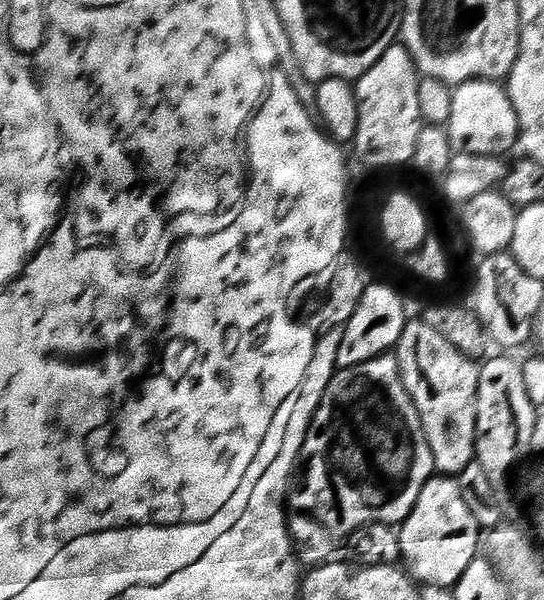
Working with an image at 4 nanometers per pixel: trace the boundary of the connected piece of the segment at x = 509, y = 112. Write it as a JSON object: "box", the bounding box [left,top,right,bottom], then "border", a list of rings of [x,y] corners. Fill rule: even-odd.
{"box":[448,81,518,157],"border":[[[465,81],[453,90],[452,111],[448,122],[450,136],[467,153],[479,153],[496,157],[506,155],[510,148],[515,148],[518,140],[518,113],[510,102],[509,92],[497,81]]]}

